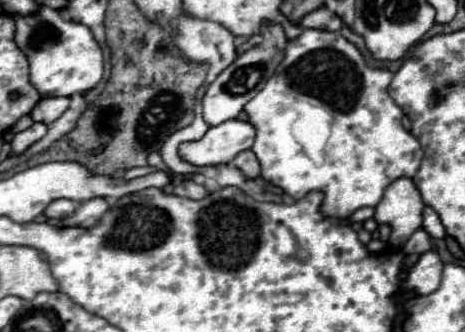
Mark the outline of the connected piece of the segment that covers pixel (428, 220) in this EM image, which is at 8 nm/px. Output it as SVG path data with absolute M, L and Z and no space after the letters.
M425 206L425 210L423 210L423 226L431 238L445 238L445 228L443 228L439 216L435 214L435 210L429 206Z

